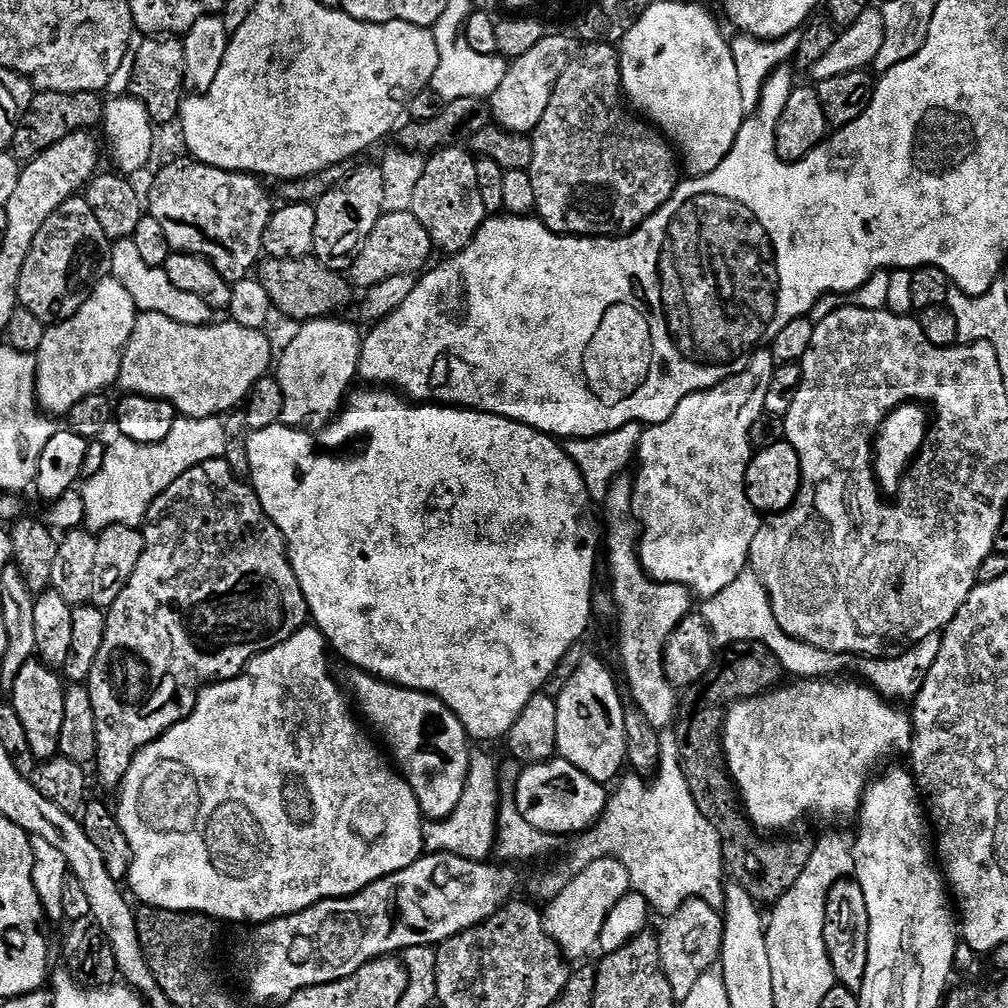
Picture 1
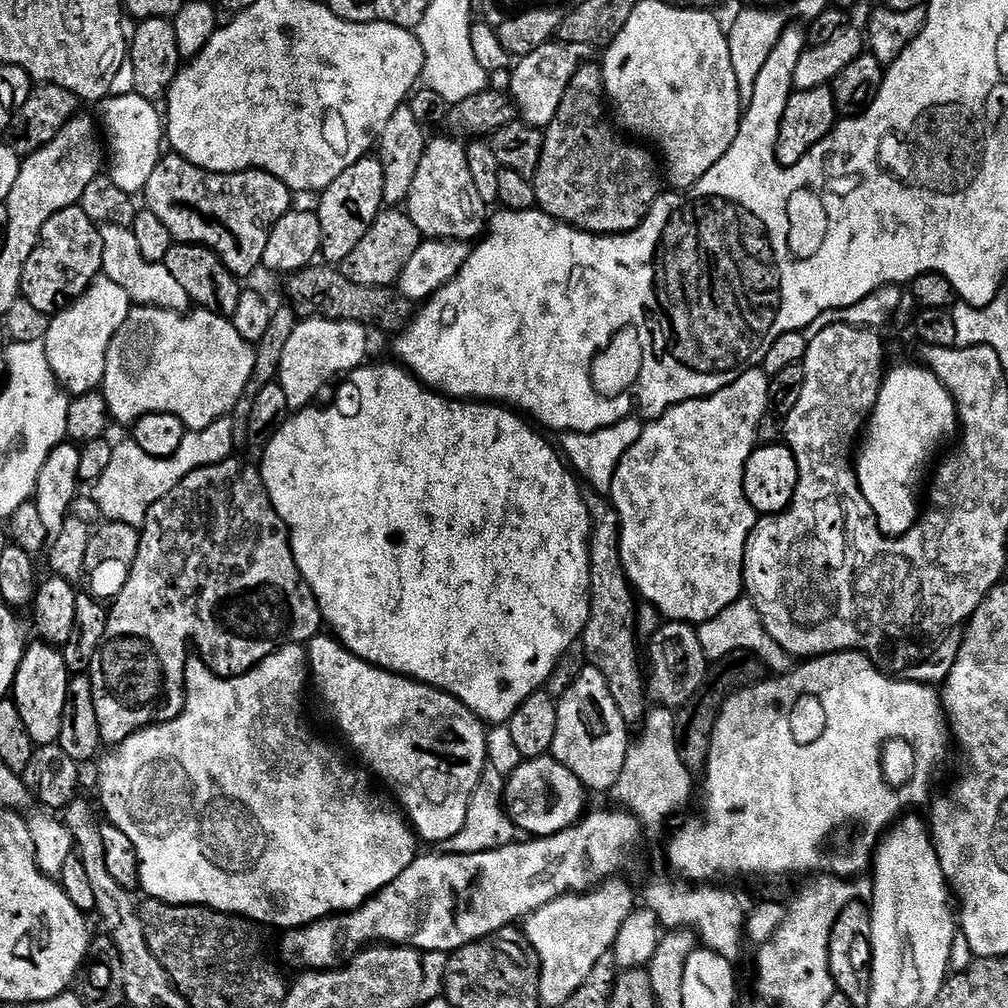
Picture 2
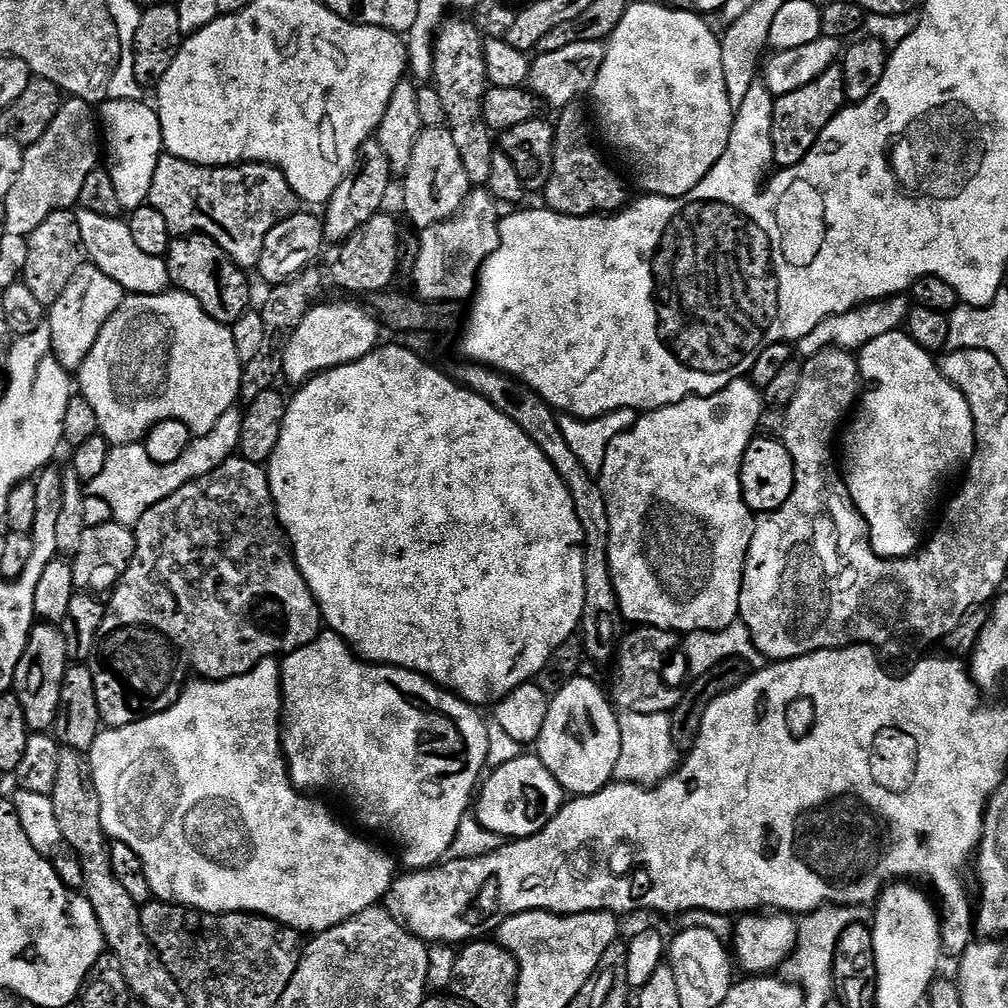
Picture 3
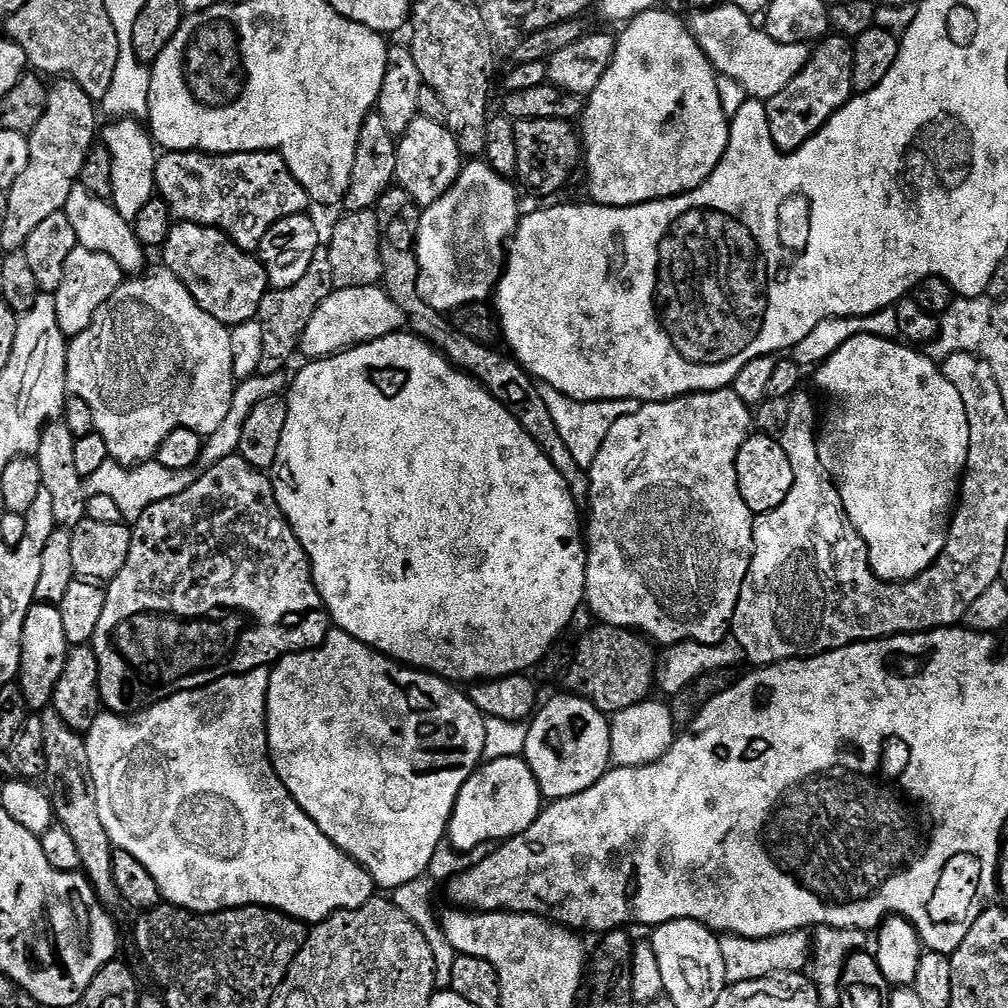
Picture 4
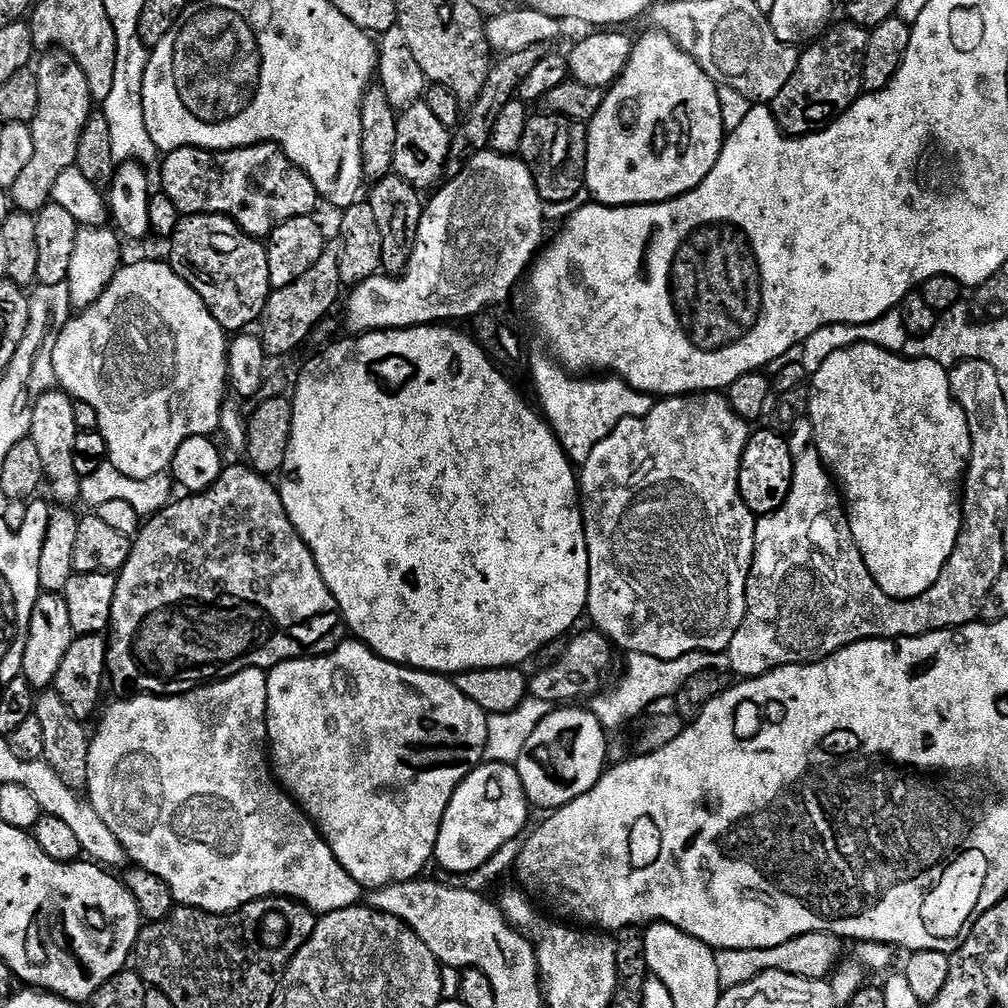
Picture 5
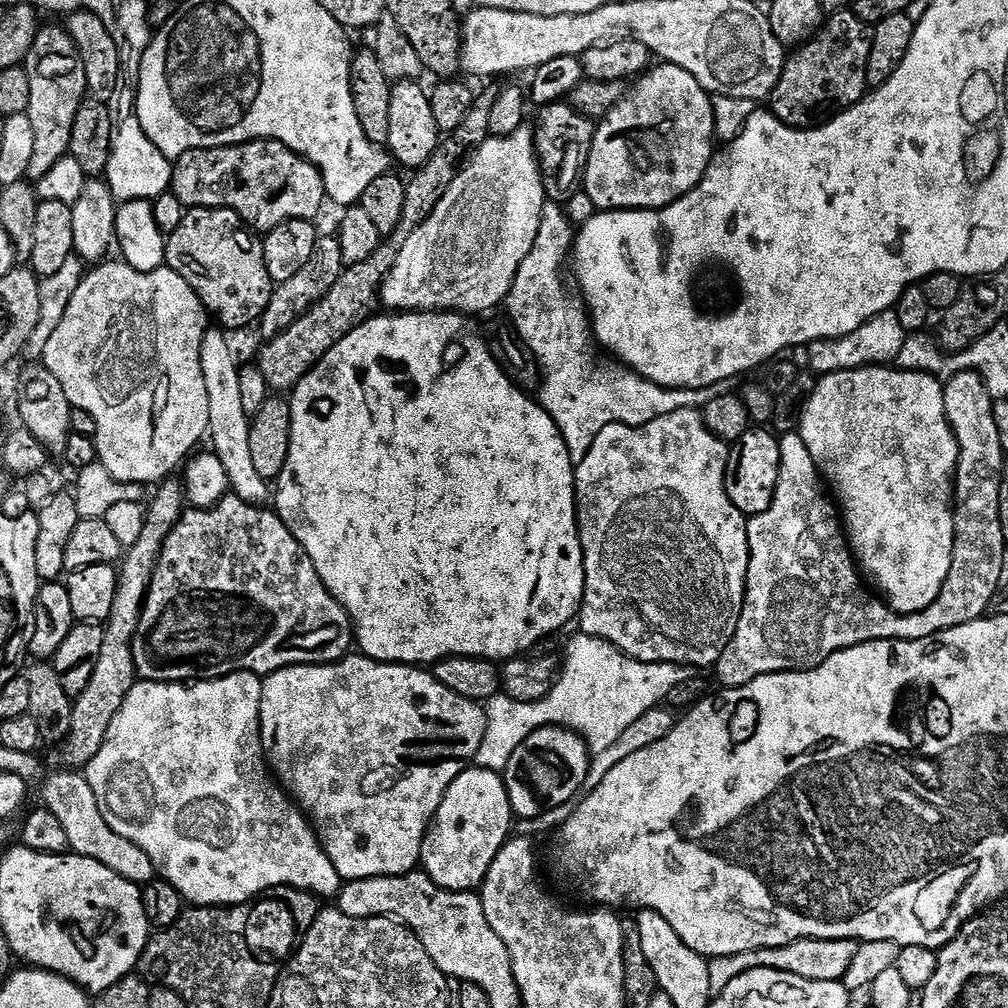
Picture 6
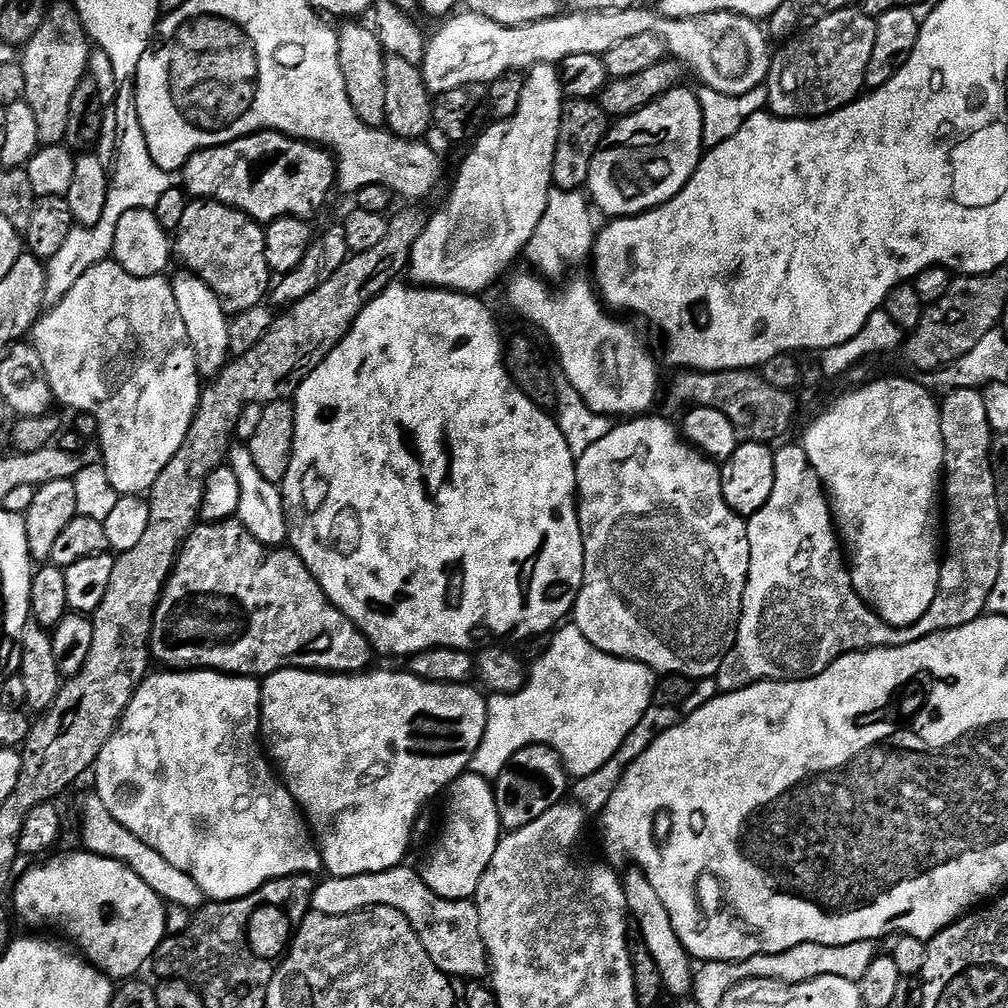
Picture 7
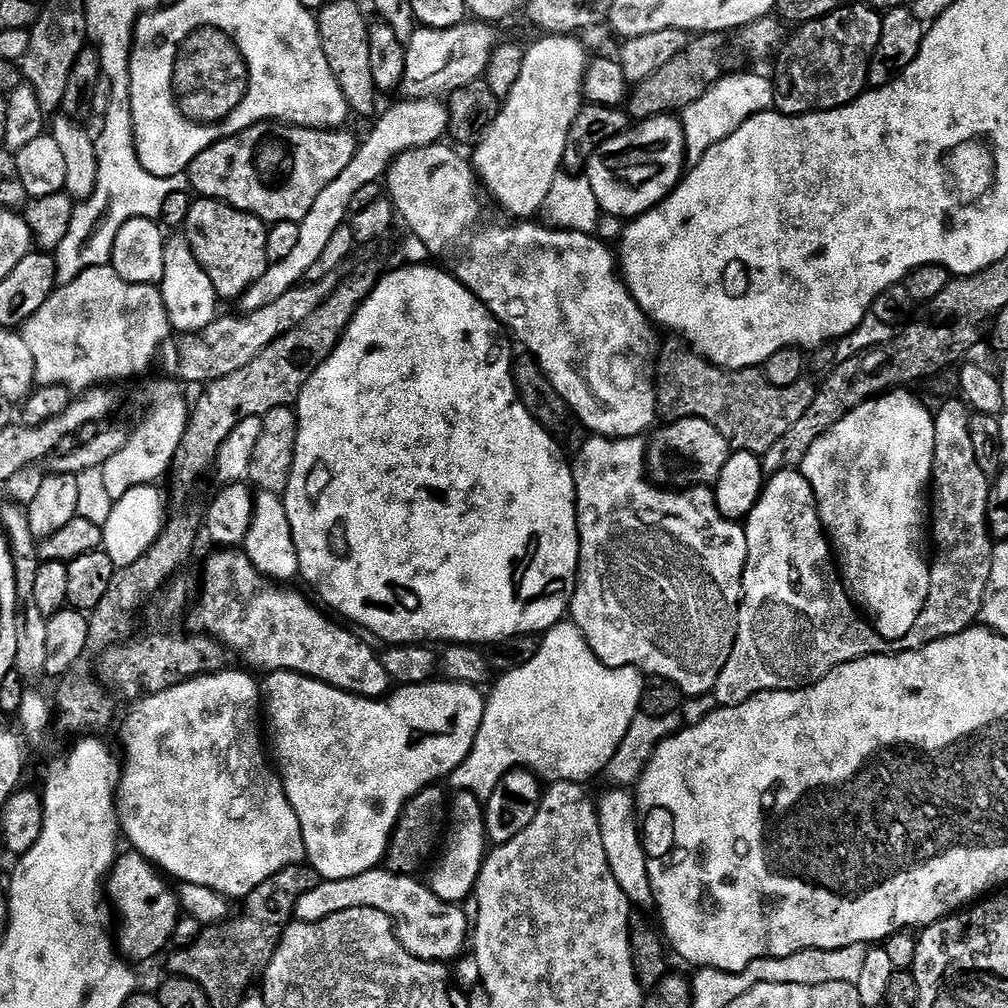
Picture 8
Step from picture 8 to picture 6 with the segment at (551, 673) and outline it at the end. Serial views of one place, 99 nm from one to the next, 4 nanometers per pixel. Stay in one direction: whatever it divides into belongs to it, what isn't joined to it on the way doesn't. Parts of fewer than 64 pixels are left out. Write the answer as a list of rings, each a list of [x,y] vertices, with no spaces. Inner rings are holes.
[[[576,634],[562,656],[562,667],[556,683],[538,702],[517,704],[501,694],[487,701],[488,721],[484,727],[482,746],[478,746],[474,764],[503,773],[530,734],[539,728],[569,728],[584,738],[589,753],[607,750],[618,741],[624,730],[638,721],[642,714],[663,705],[670,690],[690,678],[687,667],[678,664],[647,664],[619,652],[601,636]]]

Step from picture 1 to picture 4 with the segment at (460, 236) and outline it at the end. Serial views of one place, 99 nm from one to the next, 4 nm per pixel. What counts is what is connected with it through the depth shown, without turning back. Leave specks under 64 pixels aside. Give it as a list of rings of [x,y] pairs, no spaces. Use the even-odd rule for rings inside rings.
[[[417,116],[416,120],[398,138],[396,145],[398,166],[395,183],[405,188],[419,204],[421,209],[438,202],[451,190],[460,176],[462,157],[458,150],[458,142],[454,142],[454,134],[450,134],[448,125],[439,124],[425,116]]]

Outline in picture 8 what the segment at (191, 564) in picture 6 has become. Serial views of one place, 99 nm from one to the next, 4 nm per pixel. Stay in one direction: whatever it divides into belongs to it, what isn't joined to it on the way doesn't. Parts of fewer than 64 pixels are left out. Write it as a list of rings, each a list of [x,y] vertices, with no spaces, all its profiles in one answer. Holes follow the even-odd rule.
[[[216,550],[205,562],[204,581],[198,584],[198,595],[186,620],[192,623],[193,633],[211,636],[224,645],[229,653],[236,655],[237,652],[249,664],[245,664],[249,669],[261,668],[264,674],[300,672],[304,676],[313,676],[324,684],[332,684],[343,692],[354,692],[357,696],[365,696],[371,700],[381,699],[393,691],[394,682],[390,674],[386,674],[386,666],[382,666],[378,652],[366,641],[359,640],[354,633],[347,632],[343,623],[340,625],[327,620],[302,593],[295,592],[292,586],[273,586],[252,565],[250,558],[242,550]]]

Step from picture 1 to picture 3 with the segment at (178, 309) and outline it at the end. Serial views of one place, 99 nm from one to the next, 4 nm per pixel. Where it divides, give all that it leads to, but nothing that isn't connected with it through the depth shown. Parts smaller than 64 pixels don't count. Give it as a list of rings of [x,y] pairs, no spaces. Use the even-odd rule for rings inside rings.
[[[83,210],[77,211],[76,217],[78,218],[78,226],[82,230],[82,242],[87,259],[95,264],[98,270],[102,270],[102,274],[110,274],[110,278],[114,278],[114,282],[118,282],[118,286],[122,286],[125,293],[133,296],[149,296],[169,291],[172,279],[168,273],[167,259],[144,253],[134,242],[134,237],[130,235],[128,225],[123,219],[106,218],[102,214],[90,214]]]

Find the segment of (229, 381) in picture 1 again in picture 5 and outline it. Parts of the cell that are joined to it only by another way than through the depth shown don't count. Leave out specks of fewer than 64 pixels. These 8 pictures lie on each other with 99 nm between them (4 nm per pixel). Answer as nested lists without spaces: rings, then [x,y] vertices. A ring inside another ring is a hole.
[[[140,260],[137,264],[127,264],[117,268],[116,273],[112,275],[111,282],[108,283],[106,290],[96,299],[96,302],[77,311],[58,334],[58,342],[54,346],[54,374],[57,385],[67,392],[73,401],[89,403],[94,408],[97,415],[97,429],[105,439],[107,463],[113,464],[122,474],[126,474],[130,478],[145,480],[163,476],[171,469],[174,454],[178,454],[178,446],[182,446],[182,442],[186,442],[186,438],[211,437],[219,429],[220,411],[230,388],[228,382],[229,337],[226,335],[224,327],[214,318],[214,314],[210,314],[206,302],[202,302],[202,298],[198,298],[195,290],[176,273],[171,263],[159,264],[156,260]]]

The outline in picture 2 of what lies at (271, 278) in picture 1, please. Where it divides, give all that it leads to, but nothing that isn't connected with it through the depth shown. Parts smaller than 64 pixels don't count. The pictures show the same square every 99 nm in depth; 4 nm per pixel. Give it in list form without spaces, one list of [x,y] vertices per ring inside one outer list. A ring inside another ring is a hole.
[[[316,262],[311,268],[295,273],[289,280],[292,280],[288,284],[288,296],[292,299],[290,307],[300,318],[324,317],[327,320],[359,321],[365,326],[398,334],[412,323],[416,313],[415,303],[397,289],[390,286],[358,286],[350,282],[350,278],[346,278],[336,266]]]

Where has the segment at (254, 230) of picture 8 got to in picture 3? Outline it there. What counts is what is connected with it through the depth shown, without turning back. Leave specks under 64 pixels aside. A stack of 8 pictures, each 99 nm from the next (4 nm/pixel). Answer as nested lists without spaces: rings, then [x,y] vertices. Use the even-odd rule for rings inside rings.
[[[182,236],[173,239],[166,257],[172,284],[190,294],[220,324],[236,324],[238,318],[249,311],[252,288],[248,285],[249,273],[239,268],[209,236]]]

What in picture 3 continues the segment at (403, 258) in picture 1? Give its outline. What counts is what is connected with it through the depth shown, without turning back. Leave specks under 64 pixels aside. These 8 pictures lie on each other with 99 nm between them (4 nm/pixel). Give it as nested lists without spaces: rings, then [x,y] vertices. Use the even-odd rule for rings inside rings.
[[[387,214],[370,218],[366,226],[357,230],[350,239],[343,241],[336,252],[336,261],[332,264],[330,280],[348,292],[357,292],[358,295],[367,297],[391,289],[392,279],[396,271],[402,268],[402,235],[396,220]]]

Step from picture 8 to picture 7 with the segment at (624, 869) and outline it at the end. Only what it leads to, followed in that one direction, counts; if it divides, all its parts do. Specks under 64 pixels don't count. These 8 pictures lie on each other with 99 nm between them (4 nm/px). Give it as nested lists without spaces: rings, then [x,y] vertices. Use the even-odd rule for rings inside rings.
[[[635,866],[629,867],[629,869],[628,873],[623,873],[622,883],[628,899],[631,919],[640,928],[644,945],[650,950],[650,958],[654,958],[654,962],[662,974],[664,988],[672,991],[676,996],[687,997],[692,991],[694,961],[682,946],[678,936],[674,934],[674,926],[666,914],[666,906],[662,906],[654,886],[650,886],[648,875]]]

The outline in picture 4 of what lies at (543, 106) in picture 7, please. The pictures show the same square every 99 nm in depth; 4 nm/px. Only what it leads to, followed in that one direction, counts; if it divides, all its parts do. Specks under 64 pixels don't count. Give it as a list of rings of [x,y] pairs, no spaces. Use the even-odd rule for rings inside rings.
[[[468,162],[461,167],[455,186],[438,202],[421,211],[416,243],[420,263],[418,290],[424,301],[434,306],[434,310],[452,314],[467,304],[487,301],[495,293],[496,285],[504,274],[510,241],[522,219],[520,200],[512,183],[509,177],[495,172],[487,162]],[[382,286],[335,289],[314,312],[300,339],[299,351],[308,360],[333,356],[337,352],[401,331],[405,324],[406,319],[402,310],[399,310],[397,303]]]

